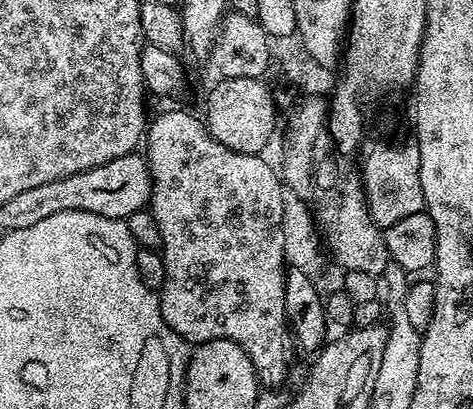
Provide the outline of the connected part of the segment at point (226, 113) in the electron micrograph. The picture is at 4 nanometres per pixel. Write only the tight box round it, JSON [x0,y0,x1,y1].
[204,78,278,154]

